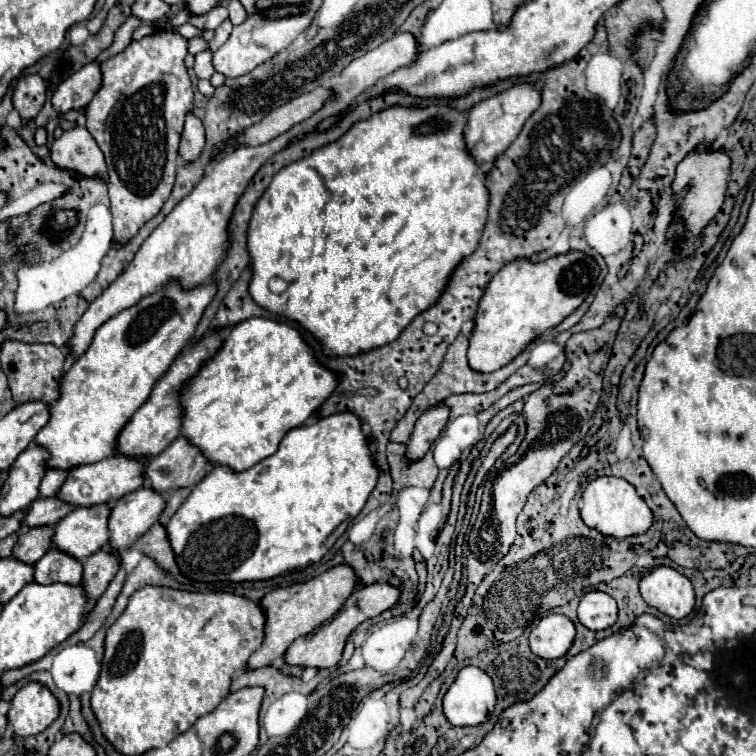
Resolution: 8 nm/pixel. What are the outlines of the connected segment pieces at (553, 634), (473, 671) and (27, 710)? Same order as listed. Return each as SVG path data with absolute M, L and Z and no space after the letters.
M549 614L539 620L529 634L531 652L545 660L555 660L567 654L575 638L573 622L563 614Z
M465 666L443 698L443 712L453 726L477 726L489 720L495 700L493 680L477 666Z
M41 682L25 684L13 698L7 714L17 736L33 736L43 732L59 716L59 700Z

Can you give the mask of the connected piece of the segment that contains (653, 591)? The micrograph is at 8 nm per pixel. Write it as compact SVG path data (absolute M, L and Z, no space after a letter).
M657 566L641 578L643 600L671 618L685 618L695 606L695 592L681 572L669 566Z

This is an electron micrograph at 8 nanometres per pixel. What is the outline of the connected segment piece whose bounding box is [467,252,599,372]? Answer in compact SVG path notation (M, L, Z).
M567 252L559 256L551 256L541 262L531 262L529 258L511 260L511 264L505 264L489 282L489 290L485 290L479 310L475 314L475 328L469 338L469 366L477 372L495 372L501 366L509 364L515 356L519 356L531 340L541 336L545 330L557 326L563 322L579 304L587 298L591 288L595 286L599 276L597 262L587 256L585 252Z

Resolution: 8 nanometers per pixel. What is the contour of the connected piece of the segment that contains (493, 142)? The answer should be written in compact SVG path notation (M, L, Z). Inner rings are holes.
M521 82L473 106L469 110L465 142L469 152L475 156L475 160L479 164L487 164L493 162L499 154L503 154L509 148L509 144L515 140L515 136L519 136L525 120L539 108L539 100L541 100L539 86L535 82Z

